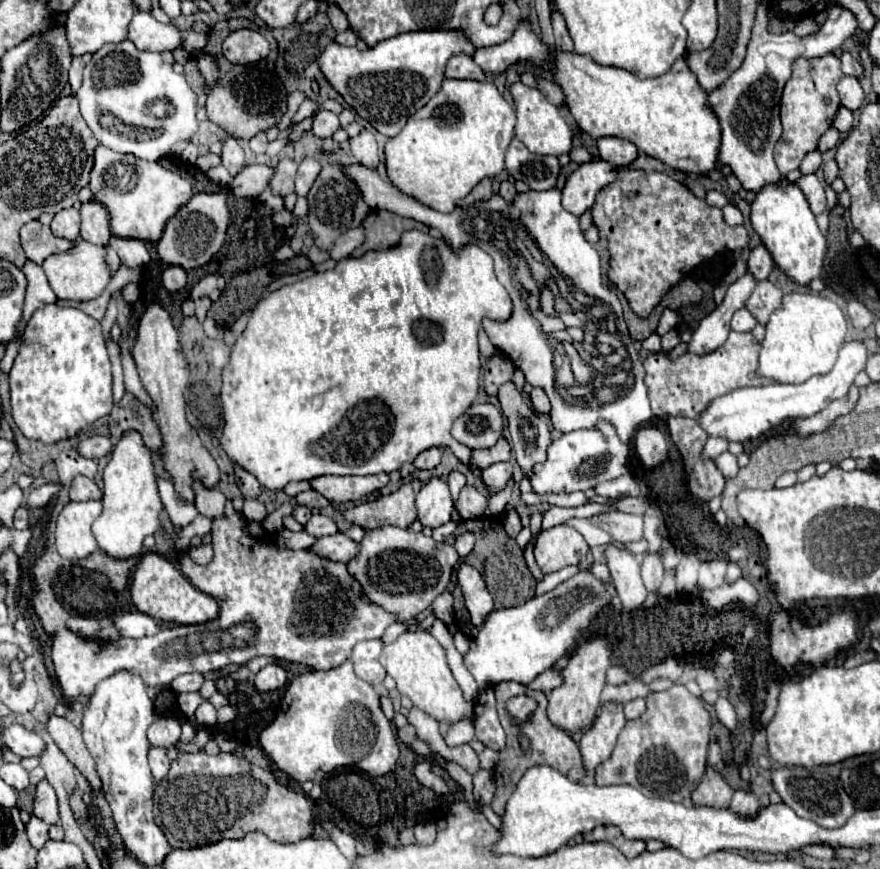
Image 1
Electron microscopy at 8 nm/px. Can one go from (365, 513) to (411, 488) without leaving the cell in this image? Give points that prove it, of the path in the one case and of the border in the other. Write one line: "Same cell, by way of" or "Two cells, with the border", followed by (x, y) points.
Same cell, by way of (386, 507)

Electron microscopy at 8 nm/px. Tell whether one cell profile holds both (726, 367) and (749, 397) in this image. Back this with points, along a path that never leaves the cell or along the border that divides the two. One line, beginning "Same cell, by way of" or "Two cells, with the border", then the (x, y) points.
Two cells, with the border (697, 419), (706, 411), (711, 401), (716, 400), (716, 398), (725, 396), (740, 388), (767, 386), (768, 384), (775, 383)

